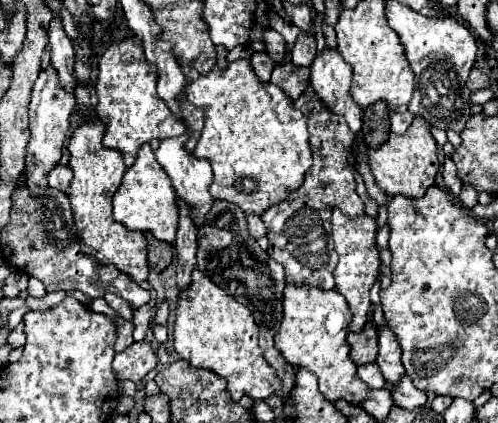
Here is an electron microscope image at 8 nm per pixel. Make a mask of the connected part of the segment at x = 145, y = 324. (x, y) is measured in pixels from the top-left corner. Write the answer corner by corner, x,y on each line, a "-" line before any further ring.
143,305
139,309
133,309
133,323
135,323
135,333
133,333
133,339
135,341
143,341
145,335
147,335
147,329
149,329
149,323
151,323
151,307
149,305

